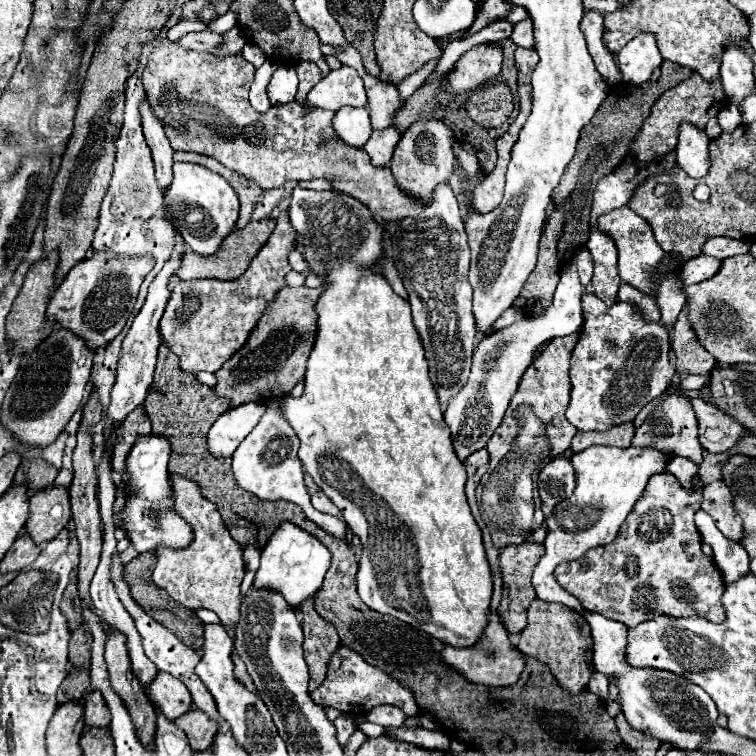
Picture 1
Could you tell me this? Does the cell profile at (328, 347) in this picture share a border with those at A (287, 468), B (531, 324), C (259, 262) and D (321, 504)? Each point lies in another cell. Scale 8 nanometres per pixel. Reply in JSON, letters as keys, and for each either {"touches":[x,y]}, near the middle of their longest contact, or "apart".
{"A":{"touches":[294,431]},"B":{"touches":[451,439]},"C":{"touches":[292,228]},"D":{"touches":[331,500]}}

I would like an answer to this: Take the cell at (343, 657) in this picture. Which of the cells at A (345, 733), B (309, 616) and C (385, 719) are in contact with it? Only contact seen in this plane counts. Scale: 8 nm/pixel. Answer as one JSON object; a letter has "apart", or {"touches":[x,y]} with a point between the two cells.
{"A":{"touches":[348,714]},"B":{"touches":[326,669]},"C":{"touches":[388,704]}}

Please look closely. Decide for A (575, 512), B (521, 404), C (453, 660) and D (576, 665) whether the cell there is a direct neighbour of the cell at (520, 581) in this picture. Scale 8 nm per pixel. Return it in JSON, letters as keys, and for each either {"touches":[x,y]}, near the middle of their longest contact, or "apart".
{"A":{"touches":[533,571]},"B":{"touches":[513,544]},"C":{"touches":[503,624]},"D":{"touches":[527,616]}}

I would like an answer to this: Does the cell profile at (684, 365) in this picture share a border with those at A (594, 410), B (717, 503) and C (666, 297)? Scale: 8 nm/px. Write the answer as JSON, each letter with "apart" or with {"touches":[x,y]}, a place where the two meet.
{"A":{"touches":[671,352]},"B":"apart","C":{"touches":[677,317]}}

